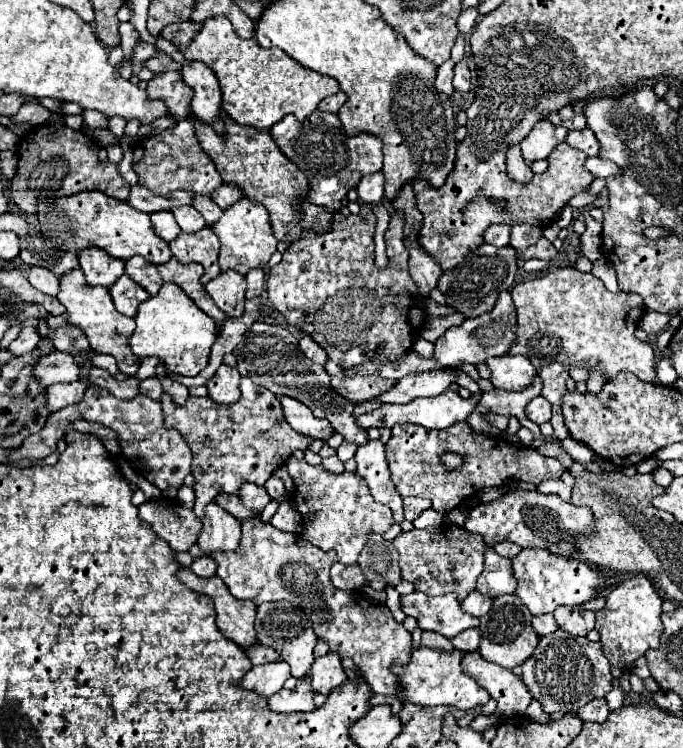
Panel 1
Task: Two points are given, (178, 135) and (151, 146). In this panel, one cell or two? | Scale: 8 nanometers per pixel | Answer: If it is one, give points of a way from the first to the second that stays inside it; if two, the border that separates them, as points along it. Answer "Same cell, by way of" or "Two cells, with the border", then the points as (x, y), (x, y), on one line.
Same cell, by way of (150, 144)

